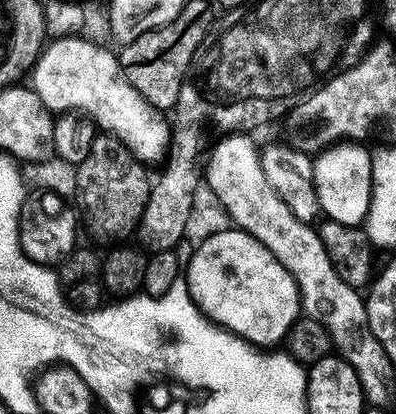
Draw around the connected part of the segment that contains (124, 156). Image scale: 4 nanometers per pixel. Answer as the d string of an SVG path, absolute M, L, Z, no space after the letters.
M111 134L97 135L90 146L90 154L75 169L76 188L80 191L82 220L100 240L124 242L128 235L140 227L140 219L148 205L152 184L143 163L133 156L131 150Z

